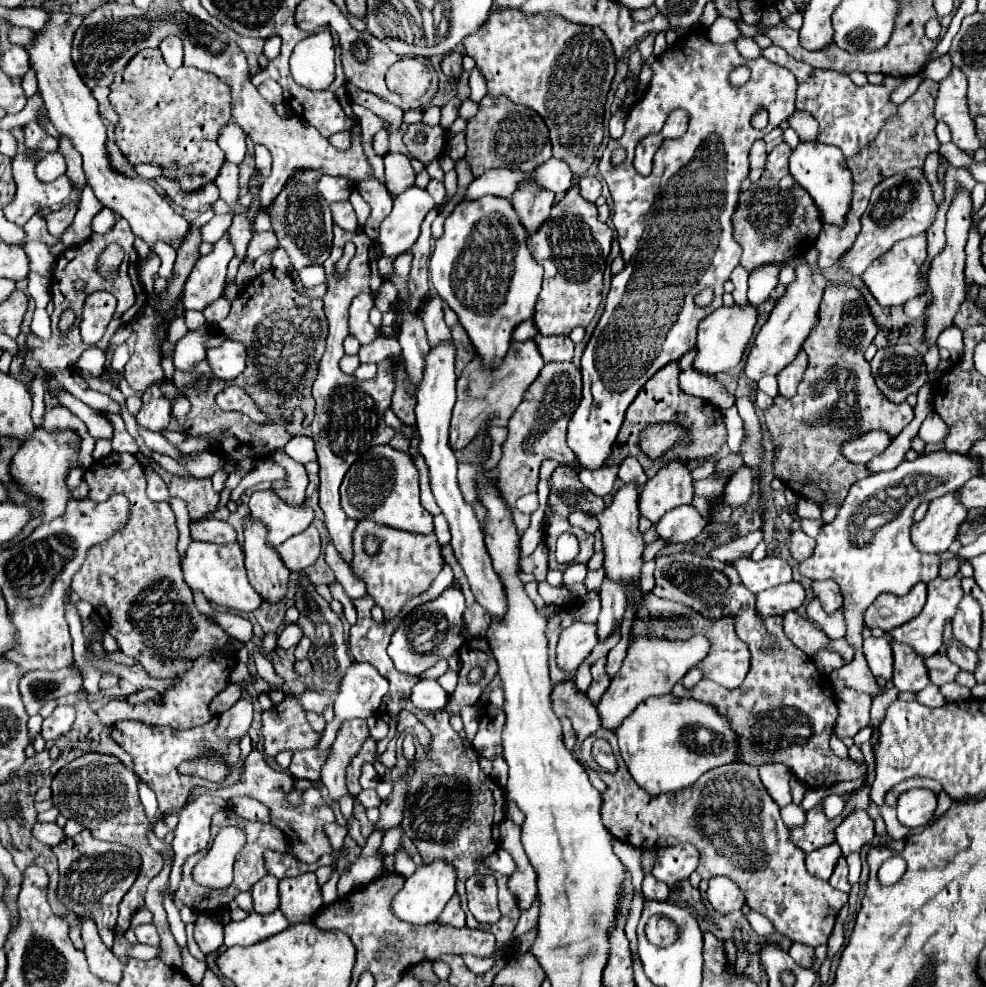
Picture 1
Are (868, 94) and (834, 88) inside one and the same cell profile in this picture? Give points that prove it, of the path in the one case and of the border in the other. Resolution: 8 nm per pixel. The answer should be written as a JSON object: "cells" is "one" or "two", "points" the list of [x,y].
{"cells":"one","points":[[851,98]]}

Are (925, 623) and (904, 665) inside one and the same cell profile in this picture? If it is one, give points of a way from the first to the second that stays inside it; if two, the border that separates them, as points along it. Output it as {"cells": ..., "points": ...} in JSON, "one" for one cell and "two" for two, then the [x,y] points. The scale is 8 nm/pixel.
{"cells":"two","points":[[891,639],[901,642],[902,644],[910,645],[910,648],[914,648],[914,652],[920,653],[922,656],[925,656],[926,658]]}

